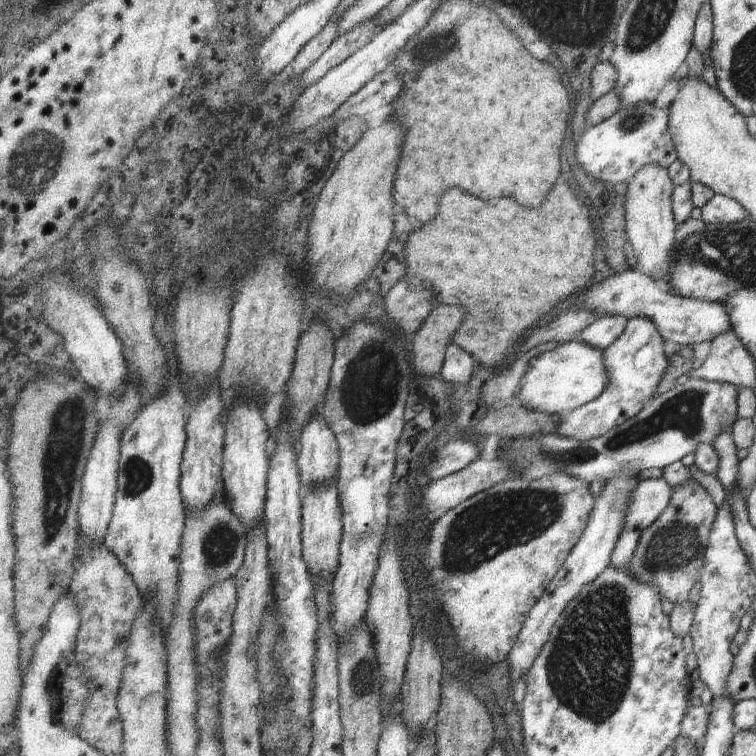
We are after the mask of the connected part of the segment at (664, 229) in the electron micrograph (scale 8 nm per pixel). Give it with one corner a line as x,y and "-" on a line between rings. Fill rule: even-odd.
642,166
627,182
624,201
624,232
631,243
637,269
664,287
672,270
671,248
675,242
676,221
672,215
671,194
675,188
665,167

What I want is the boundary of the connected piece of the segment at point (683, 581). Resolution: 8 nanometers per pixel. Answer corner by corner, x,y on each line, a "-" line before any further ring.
694,479
673,485
668,506
647,529
641,531
636,550
625,569
641,583
655,585
671,604
684,603
700,577
708,534
715,517
716,507
711,497

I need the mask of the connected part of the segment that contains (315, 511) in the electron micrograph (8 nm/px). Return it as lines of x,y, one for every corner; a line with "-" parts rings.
338,486
318,487
303,496
302,542
304,559
308,564
313,581
333,582
340,567
340,546
344,537
344,511

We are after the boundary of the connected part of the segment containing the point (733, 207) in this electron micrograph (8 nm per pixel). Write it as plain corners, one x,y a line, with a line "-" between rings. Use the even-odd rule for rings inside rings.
714,194
701,208
700,218
706,223
731,224
743,220
746,210
725,195

